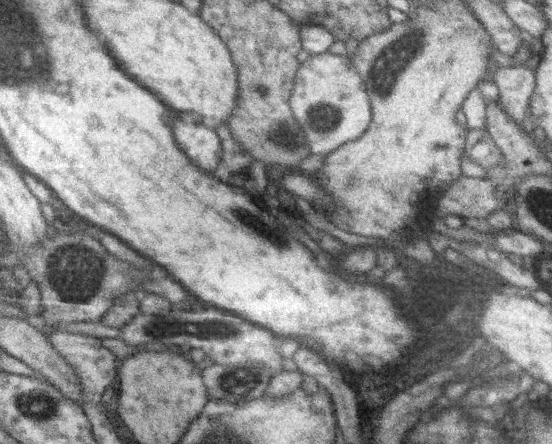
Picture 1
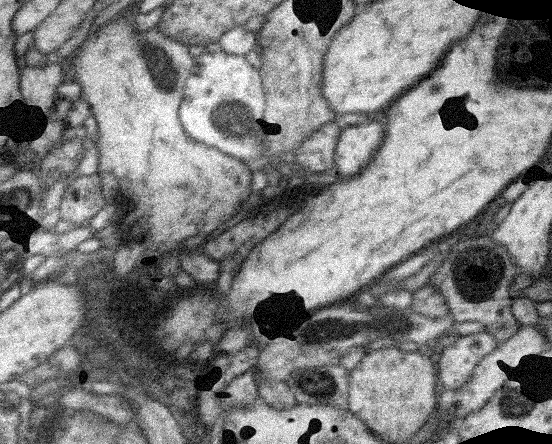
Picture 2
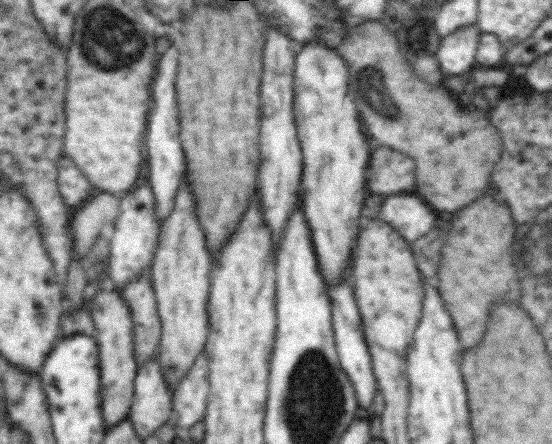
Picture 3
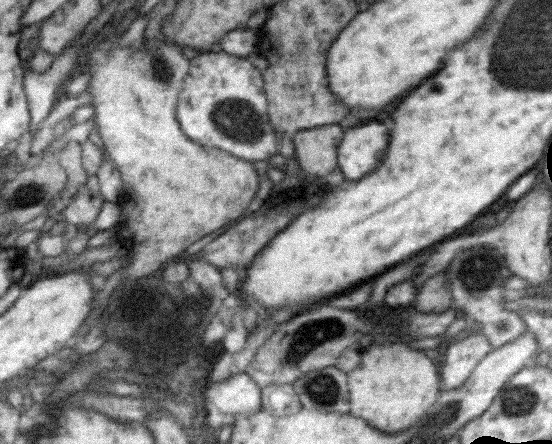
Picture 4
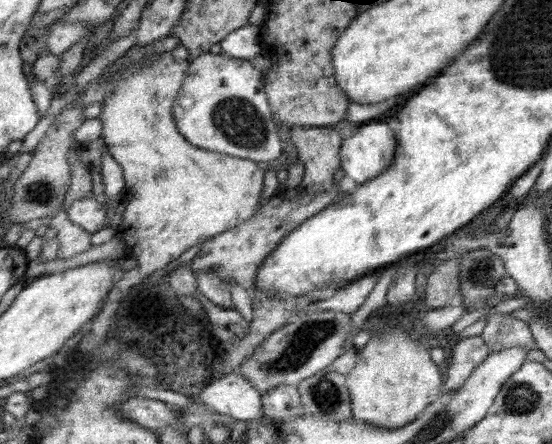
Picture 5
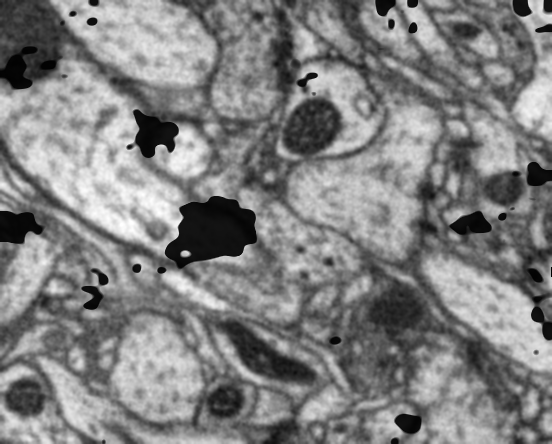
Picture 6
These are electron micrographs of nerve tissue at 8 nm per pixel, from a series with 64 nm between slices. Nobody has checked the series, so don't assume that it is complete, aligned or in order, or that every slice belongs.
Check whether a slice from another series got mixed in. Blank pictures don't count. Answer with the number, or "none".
3

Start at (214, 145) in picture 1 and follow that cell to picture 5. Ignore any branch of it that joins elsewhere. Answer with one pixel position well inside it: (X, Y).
(369, 151)

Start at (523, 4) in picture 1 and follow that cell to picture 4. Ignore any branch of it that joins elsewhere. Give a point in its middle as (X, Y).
(50, 2)

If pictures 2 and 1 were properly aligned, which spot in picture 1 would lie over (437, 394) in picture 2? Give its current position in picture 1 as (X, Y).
(114, 394)

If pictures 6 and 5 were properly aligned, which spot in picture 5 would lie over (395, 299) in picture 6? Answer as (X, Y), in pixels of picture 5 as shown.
(157, 302)

